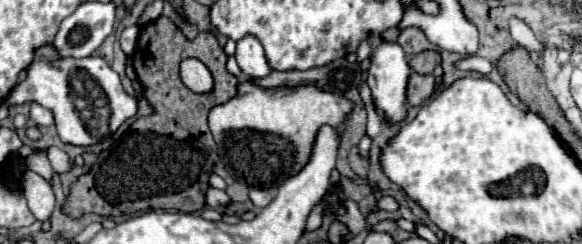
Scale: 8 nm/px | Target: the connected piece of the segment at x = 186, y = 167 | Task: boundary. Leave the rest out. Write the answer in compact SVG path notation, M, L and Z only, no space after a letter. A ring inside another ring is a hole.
M159 16L145 24L133 52L133 68L143 84L143 96L155 112L135 120L131 124L135 132L129 132L117 148L97 156L91 170L71 186L71 194L67 196L63 210L71 216L85 212L123 216L157 208L181 212L203 210L209 176L217 162L207 112L209 108L231 100L239 82L225 70L225 60L227 56L211 32L201 32L195 40L187 40L167 16ZM185 58L197 58L209 68L215 80L211 92L195 94L183 86L179 64Z

